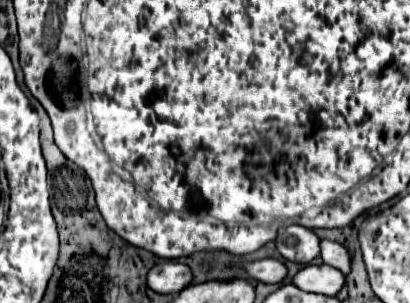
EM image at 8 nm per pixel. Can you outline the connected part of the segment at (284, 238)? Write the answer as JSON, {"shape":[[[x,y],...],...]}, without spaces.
{"shape":[[[288,226],[280,228],[274,240],[276,250],[290,262],[310,264],[318,256],[320,238],[304,226]]]}

